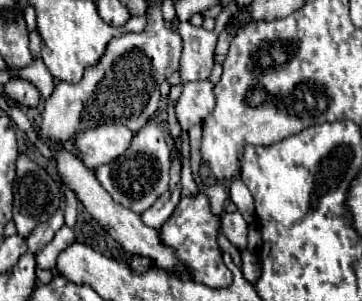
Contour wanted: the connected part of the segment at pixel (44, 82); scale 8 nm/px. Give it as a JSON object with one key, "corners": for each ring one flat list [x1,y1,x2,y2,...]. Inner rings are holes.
{"corners":[[36,59,36,63,32,67,20,69,18,75,24,77,24,79,28,79,30,83,34,83,40,89,40,93,44,95,44,99,54,91,54,79,52,79,50,71,44,67,42,59]]}

